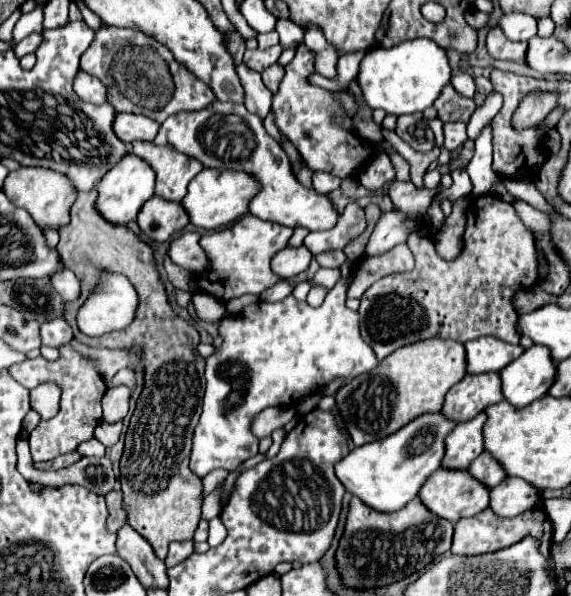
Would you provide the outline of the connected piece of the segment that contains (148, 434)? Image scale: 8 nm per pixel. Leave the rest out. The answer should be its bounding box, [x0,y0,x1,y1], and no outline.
[59,187,205,561]

